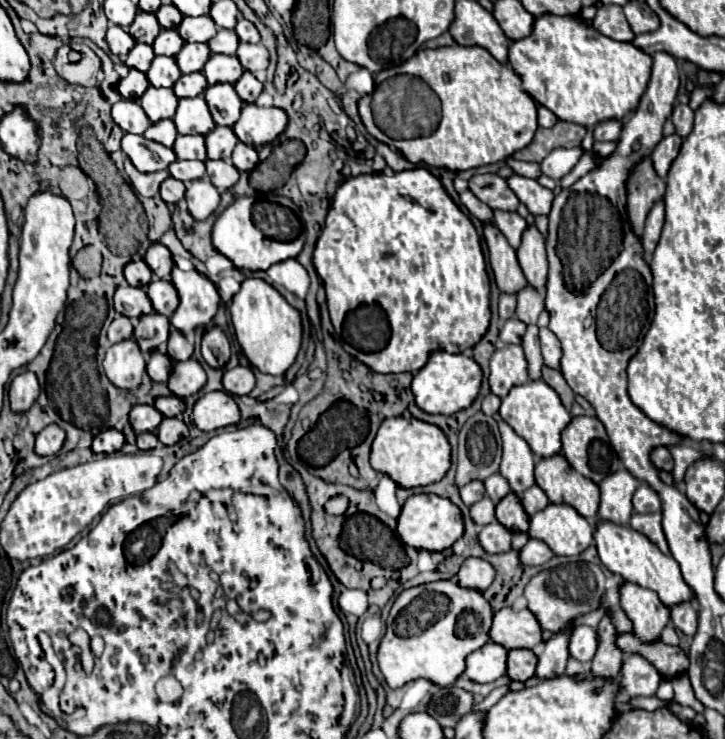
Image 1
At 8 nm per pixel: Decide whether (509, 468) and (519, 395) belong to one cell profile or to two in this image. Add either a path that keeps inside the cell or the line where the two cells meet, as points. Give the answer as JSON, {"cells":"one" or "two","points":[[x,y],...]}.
{"cells":"two","points":[[502,420],[508,426],[511,426],[512,430],[520,438],[526,441],[526,444],[528,444],[536,458]]}

